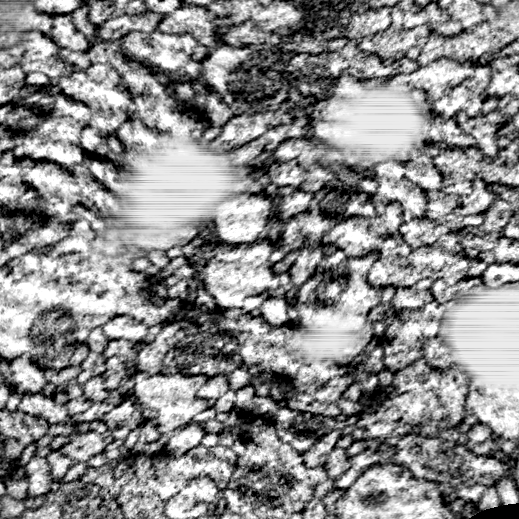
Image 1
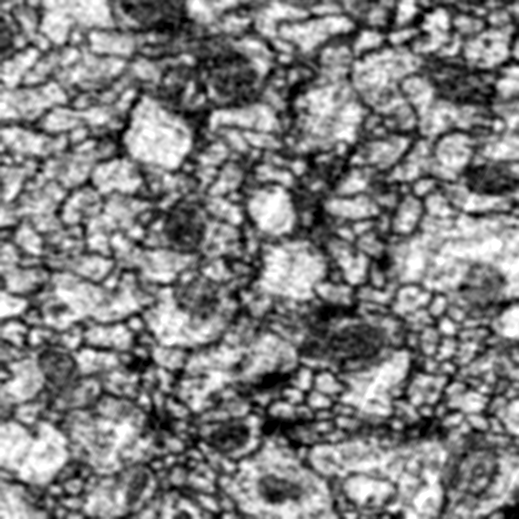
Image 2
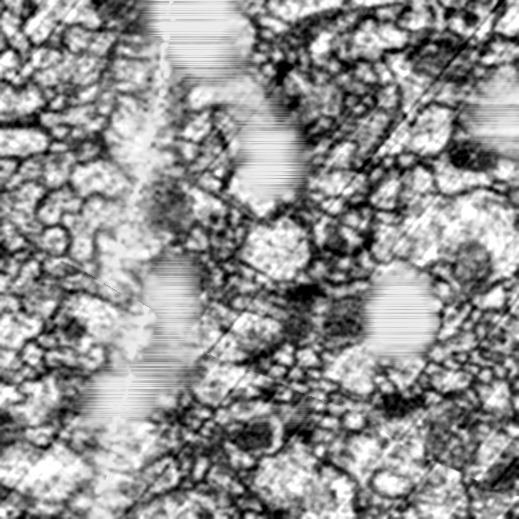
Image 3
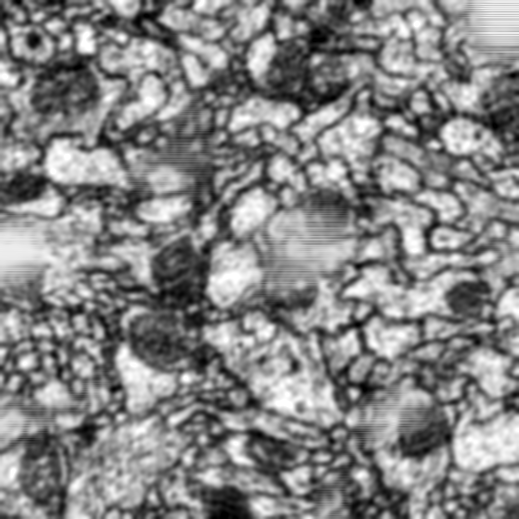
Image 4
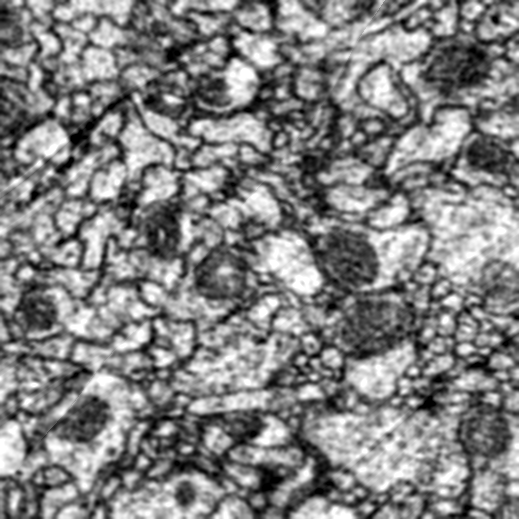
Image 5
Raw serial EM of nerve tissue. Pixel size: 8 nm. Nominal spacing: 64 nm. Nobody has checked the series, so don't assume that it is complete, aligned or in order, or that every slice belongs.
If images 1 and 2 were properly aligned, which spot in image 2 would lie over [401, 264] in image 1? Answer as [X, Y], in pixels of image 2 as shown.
[114, 299]

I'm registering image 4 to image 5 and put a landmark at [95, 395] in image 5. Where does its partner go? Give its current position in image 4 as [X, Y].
[410, 411]

